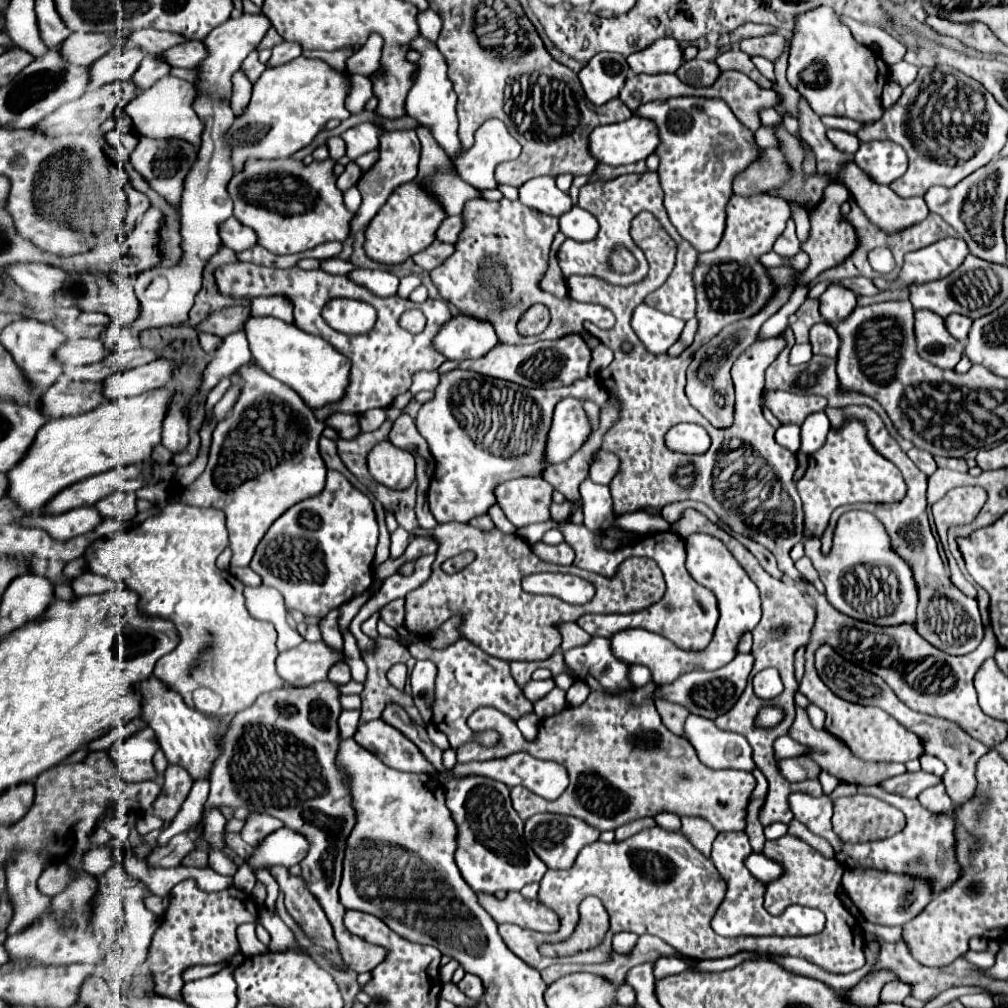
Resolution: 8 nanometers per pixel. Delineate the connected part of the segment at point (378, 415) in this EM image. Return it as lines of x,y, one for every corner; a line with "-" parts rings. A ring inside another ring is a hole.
367,410
359,416
359,426
361,426
361,432
367,432
367,430
375,430
379,428
381,424
385,422
385,410

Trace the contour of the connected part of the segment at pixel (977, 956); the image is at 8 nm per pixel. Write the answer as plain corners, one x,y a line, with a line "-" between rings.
993,940
993,942
989,942
989,950
985,950
985,952
967,950
967,952
963,954
963,958
965,958
967,962
979,966
979,968
989,968
989,966
993,966
993,954
997,954
997,946
999,946
999,944

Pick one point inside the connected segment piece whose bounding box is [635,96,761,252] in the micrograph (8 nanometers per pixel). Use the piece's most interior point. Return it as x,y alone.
702,146

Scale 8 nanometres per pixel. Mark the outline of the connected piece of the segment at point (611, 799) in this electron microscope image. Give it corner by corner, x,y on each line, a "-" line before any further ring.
649,682
641,688
635,690
623,690
619,694
605,694
601,690
595,690
587,696
587,700
581,706
567,706
563,712
545,718
539,722
539,732
535,740
527,740
513,718
507,718
507,714
499,712
497,708
485,708
481,706
471,714
467,720
469,728
475,732
481,730
497,730
501,734
501,746
497,748
481,748
475,742
459,746
457,752
457,762
469,762
469,760
489,760
489,758
505,758
515,752
527,752
535,758
541,760
555,760
561,766
567,768
569,772
569,786
567,790
555,800
549,802
531,790
523,786
511,788
511,800
513,808
517,814
527,820
539,812
551,812
551,814
565,814
565,816
575,816
587,822
589,826
597,828
599,832
605,830
617,830
623,824
629,824
639,818
655,816
659,812
671,812
677,814
679,818
683,816
699,816
707,820
717,832
727,832
727,830
745,830
745,814
747,814
747,804
749,796
755,788
755,778
749,772
741,770
713,770
699,762
695,748
687,742
687,738
673,734
671,730
665,728
661,722
661,716
653,704
653,692
655,692
655,682

